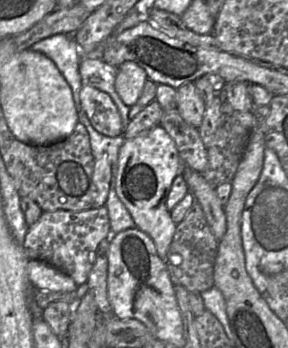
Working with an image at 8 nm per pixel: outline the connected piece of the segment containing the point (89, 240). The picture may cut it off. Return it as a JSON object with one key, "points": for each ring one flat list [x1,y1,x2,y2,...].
{"points":[[106,207,82,211,44,211,39,219,28,227,23,248,29,259,43,261,63,271,79,286,87,282,96,249,109,233,110,223]]}

